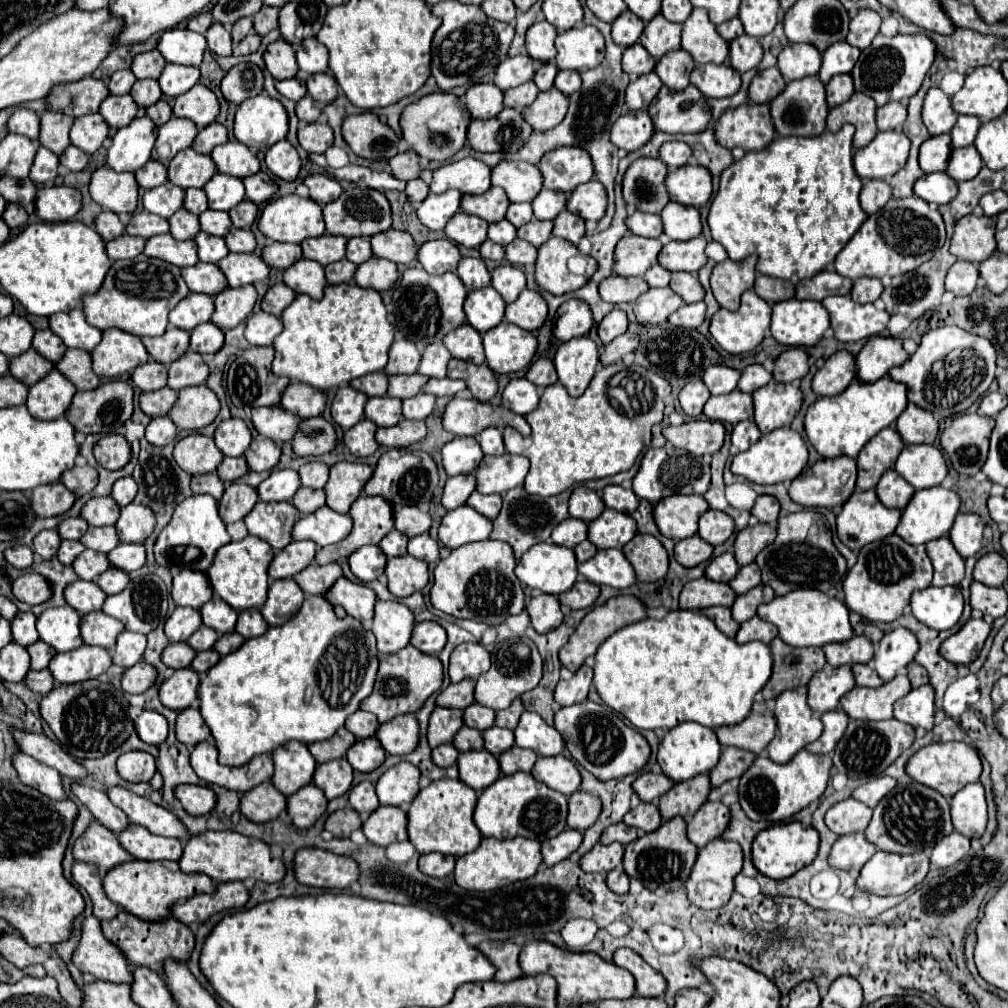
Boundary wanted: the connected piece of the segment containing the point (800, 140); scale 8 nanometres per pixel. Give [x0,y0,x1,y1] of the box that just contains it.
[707,125,867,281]

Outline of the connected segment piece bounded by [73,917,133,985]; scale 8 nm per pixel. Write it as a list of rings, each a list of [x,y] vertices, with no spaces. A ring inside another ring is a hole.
[[[97,917],[85,919],[79,947],[73,953],[73,963],[83,973],[91,973],[101,981],[131,985],[133,967],[129,965],[121,949],[105,939],[101,931],[101,921]]]

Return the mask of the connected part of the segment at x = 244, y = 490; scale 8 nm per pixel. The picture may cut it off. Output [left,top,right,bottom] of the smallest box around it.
[219,481,259,523]

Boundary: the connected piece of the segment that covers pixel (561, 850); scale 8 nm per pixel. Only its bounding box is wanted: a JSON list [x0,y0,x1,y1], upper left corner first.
[541,829,583,867]

